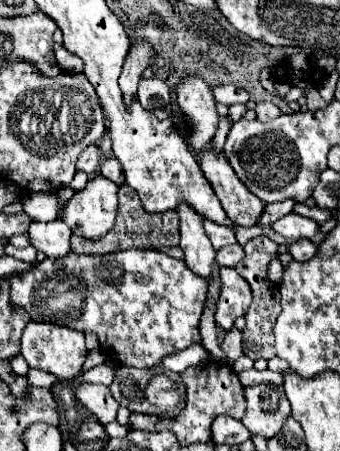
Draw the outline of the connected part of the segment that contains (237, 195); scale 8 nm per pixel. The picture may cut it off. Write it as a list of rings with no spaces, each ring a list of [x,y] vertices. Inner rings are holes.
[[[210,146],[198,156],[198,162],[204,176],[212,184],[222,208],[226,210],[228,218],[244,228],[256,226],[258,218],[262,218],[264,204],[238,180],[228,160],[216,156]]]

